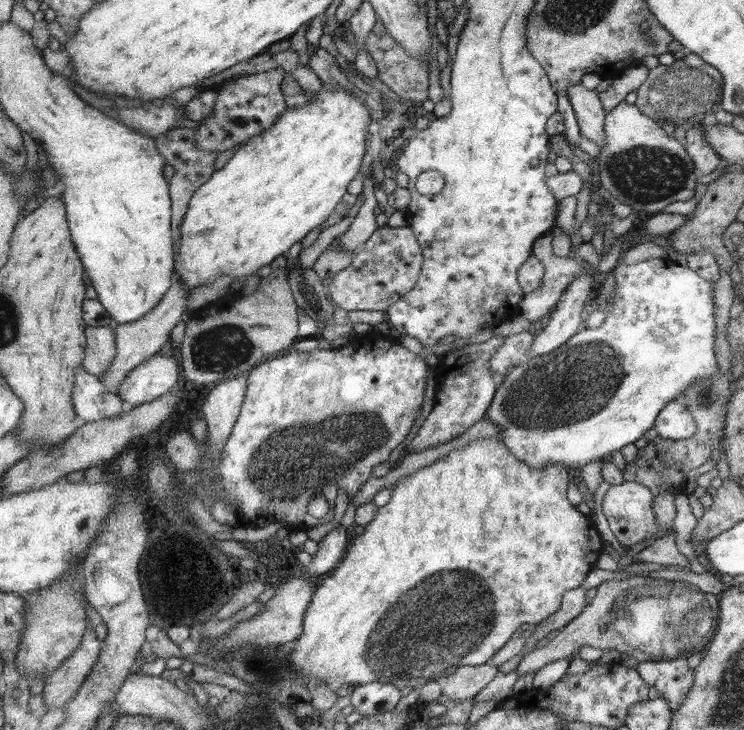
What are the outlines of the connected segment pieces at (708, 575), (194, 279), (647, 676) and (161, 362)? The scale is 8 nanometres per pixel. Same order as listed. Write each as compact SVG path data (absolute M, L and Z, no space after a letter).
M662 568L653 570L649 576L653 579L688 582L688 584L697 586L697 588L703 590L705 593L715 595L720 595L728 589L718 574L713 571L709 572L708 570L702 574L696 574L696 572L690 571L689 569Z
M337 86L337 88L320 89L317 93L308 94L310 103L304 107L289 108L279 120L273 124L273 128L265 130L261 136L256 136L244 143L232 158L228 160L222 169L216 171L212 176L193 194L190 202L190 208L183 214L183 220L179 224L178 252L176 252L176 279L180 279L186 289L194 289L205 285L206 283L214 283L222 275L233 277L234 280L240 280L240 276L250 276L255 274L262 266L270 265L272 260L280 254L284 254L288 248L292 248L294 244L302 241L307 232L314 230L320 226L336 208L336 202L340 202L340 198L346 194L344 190L348 188L350 181L360 172L362 166L362 156L364 156L364 138L368 132L368 124L370 124L369 108L364 106L364 102L360 97L350 94L345 88Z
M685 658L639 662L635 669L658 696L668 701L672 711L683 706L695 684L695 667Z
M156 355L136 366L118 386L117 395L133 406L140 406L174 390L182 380L179 376L178 355Z

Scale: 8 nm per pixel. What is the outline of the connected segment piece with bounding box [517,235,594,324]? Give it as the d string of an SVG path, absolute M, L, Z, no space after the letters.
M544 235L544 238L539 238L539 241L535 243L534 255L542 264L544 264L545 272L544 279L542 279L542 285L540 288L530 293L523 294L523 301L520 302L518 312L530 323L540 320L548 313L552 313L559 302L559 298L564 294L564 290L570 286L570 282L574 282L580 274L594 274L592 265L588 262L578 258L570 259L568 257L558 257L554 255L552 247L552 235Z

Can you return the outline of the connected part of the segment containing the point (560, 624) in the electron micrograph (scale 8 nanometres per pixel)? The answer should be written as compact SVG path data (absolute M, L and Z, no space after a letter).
M580 586L576 590L567 590L561 608L548 617L546 621L533 626L533 633L525 639L522 657L536 648L537 641L546 638L553 630L565 628L569 621L574 620L588 604L586 600L586 589Z

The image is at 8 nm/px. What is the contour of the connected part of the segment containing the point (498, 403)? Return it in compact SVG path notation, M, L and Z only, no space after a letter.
M668 258L650 259L630 266L617 264L612 270L612 275L615 277L616 285L611 295L612 309L606 312L605 322L599 328L585 328L584 331L577 333L575 337L559 346L558 349L552 349L551 353L526 358L522 363L512 367L499 381L495 398L487 410L488 420L501 428L497 438L520 462L525 462L535 470L545 468L547 464L563 464L567 468L571 468L571 466L578 468L608 458L616 450L643 437L644 432L655 425L663 408L672 400L681 399L684 392L694 382L710 378L710 375L718 370L716 354L714 354L714 330L716 330L714 310L716 310L716 305L714 305L714 283L712 281L704 280L703 276L698 275L688 266L678 265Z

